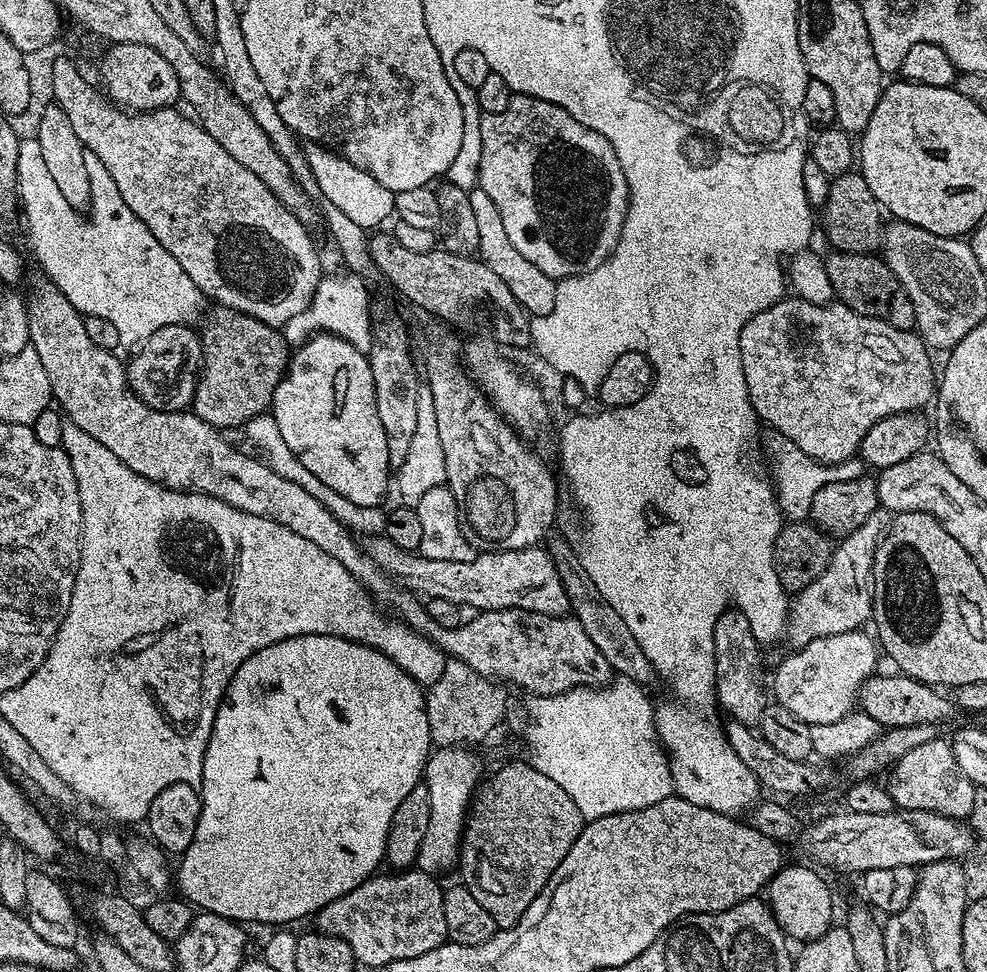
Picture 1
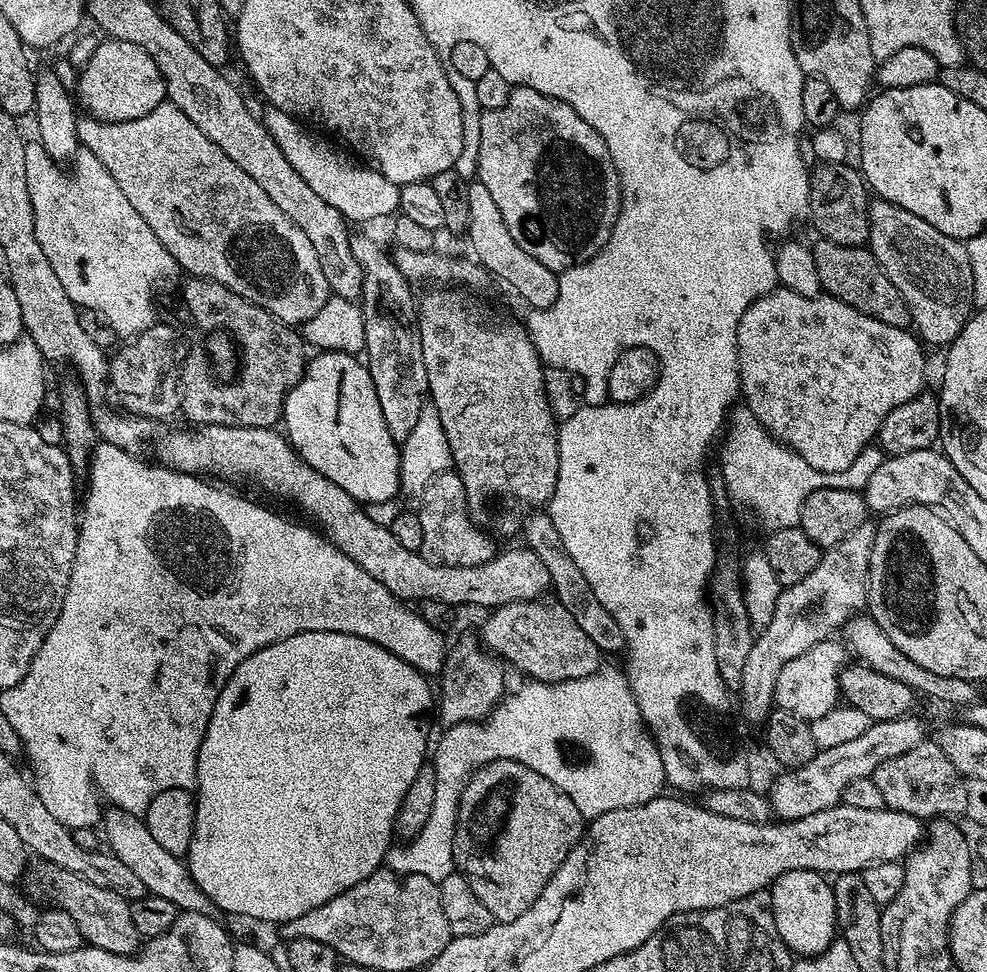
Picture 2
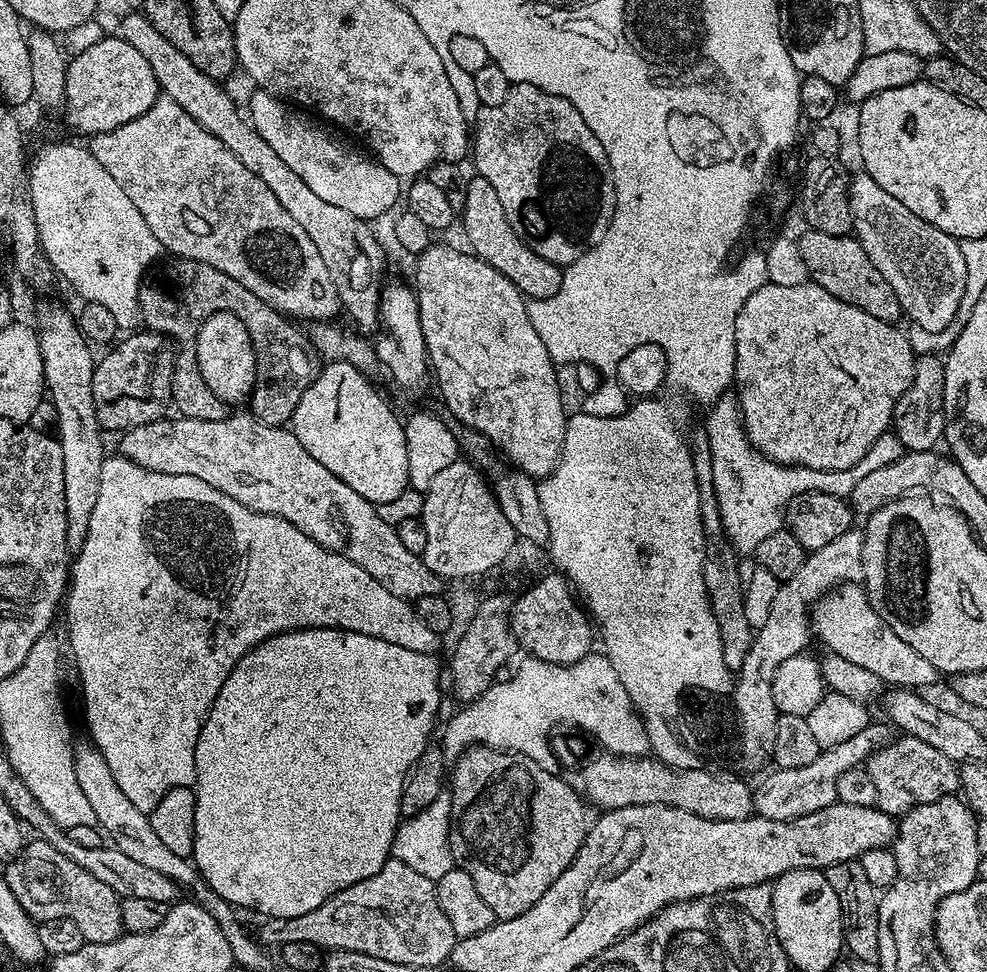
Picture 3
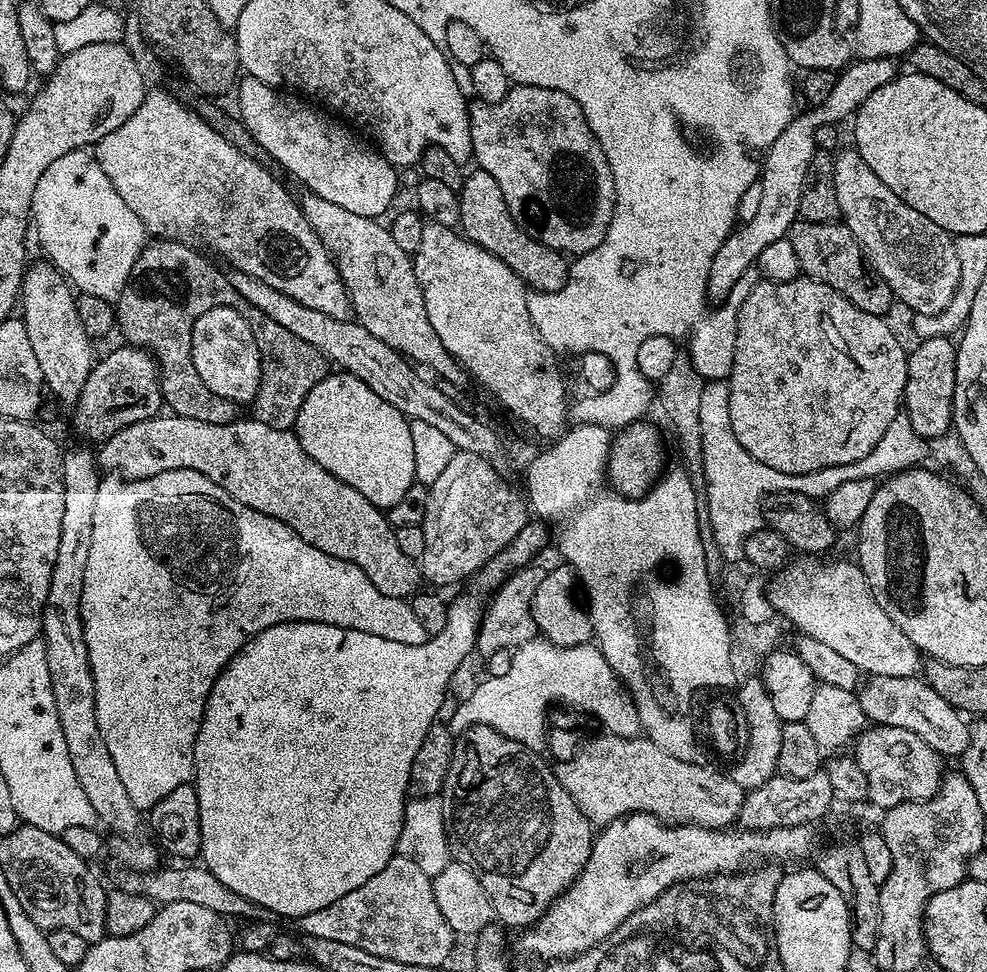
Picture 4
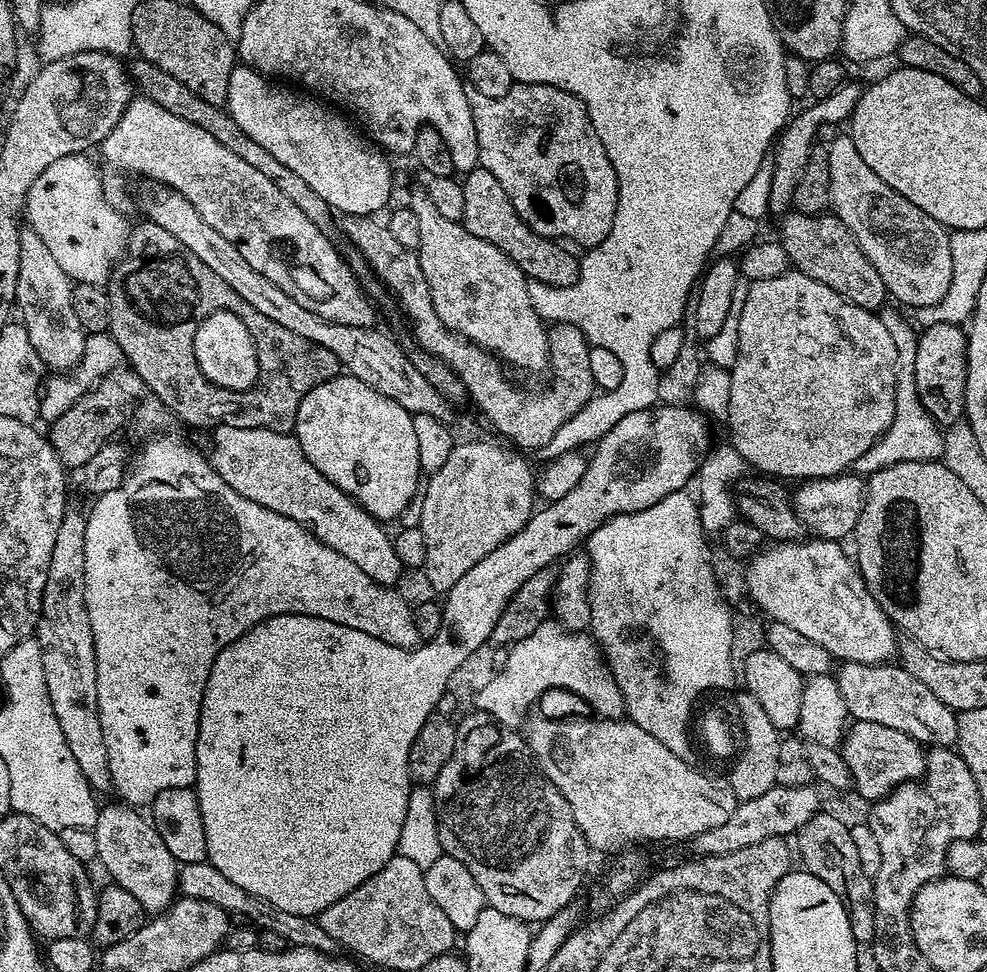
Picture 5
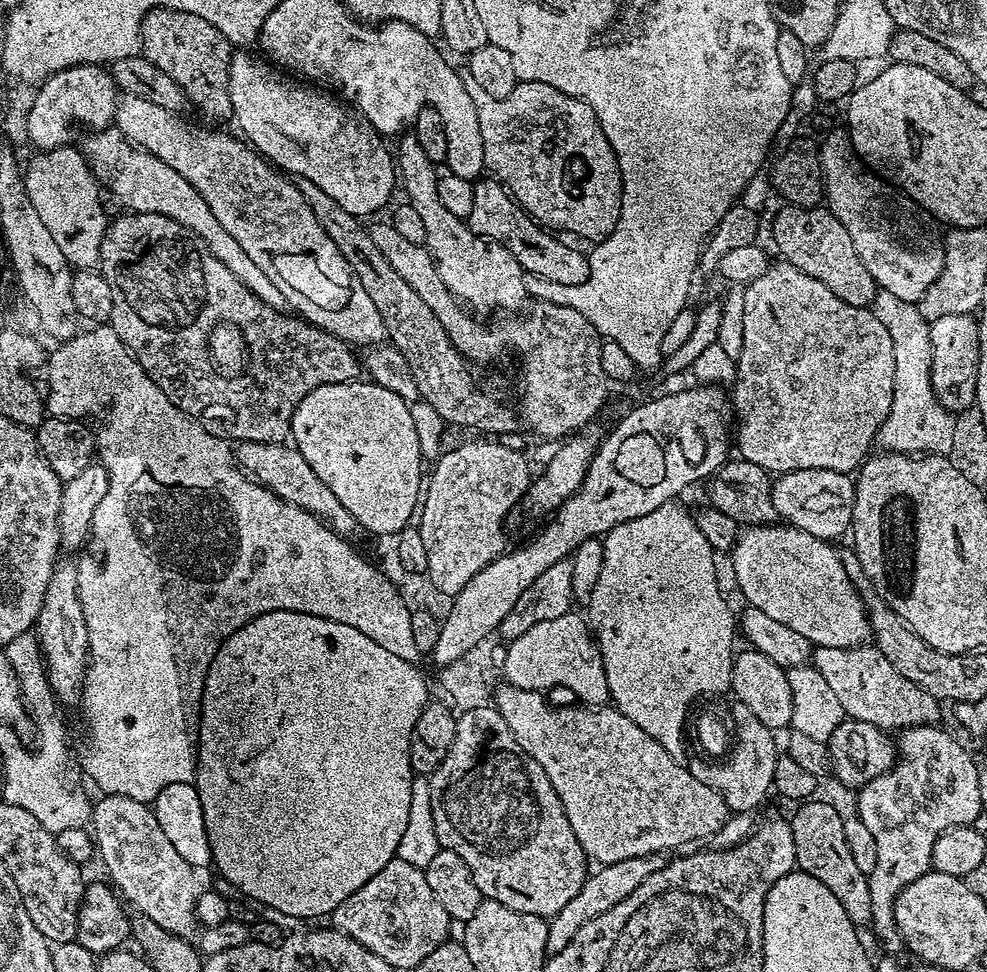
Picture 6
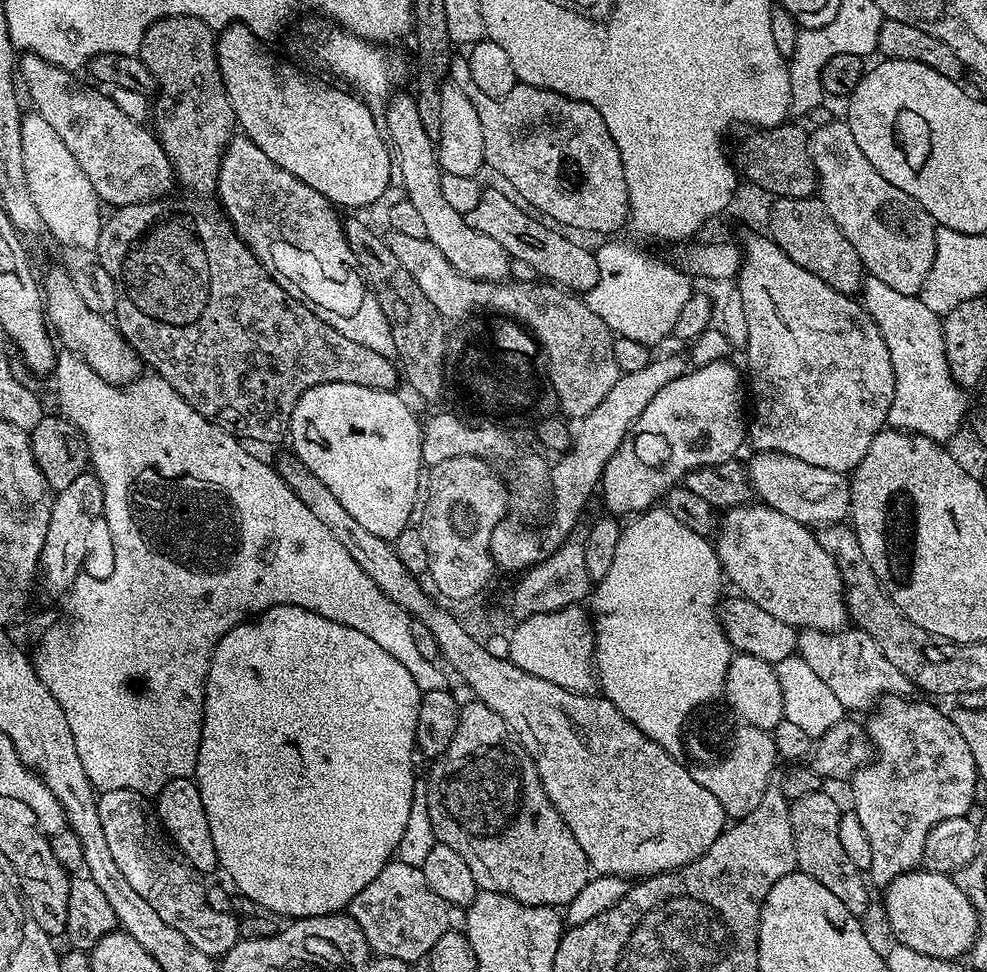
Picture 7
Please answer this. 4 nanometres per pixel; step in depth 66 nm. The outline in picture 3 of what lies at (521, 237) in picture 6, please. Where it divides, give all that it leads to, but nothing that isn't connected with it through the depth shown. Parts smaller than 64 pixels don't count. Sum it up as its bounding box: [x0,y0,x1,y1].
[462,174,564,300]

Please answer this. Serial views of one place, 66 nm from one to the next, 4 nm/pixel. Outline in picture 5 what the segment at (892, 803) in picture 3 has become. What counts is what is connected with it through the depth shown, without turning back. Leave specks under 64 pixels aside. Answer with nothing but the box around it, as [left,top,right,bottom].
[842,721,926,802]

